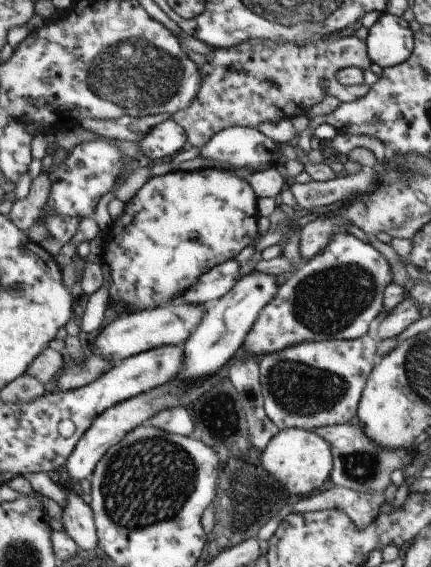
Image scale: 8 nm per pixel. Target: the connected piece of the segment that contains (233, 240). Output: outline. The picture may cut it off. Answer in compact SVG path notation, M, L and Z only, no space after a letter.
M218 165L217 167L202 168L194 170L191 172L175 170L170 171L163 175L153 176L139 191L137 195L129 201L129 203L124 203L124 209L118 219L111 221L105 232L105 247L103 247L103 258L102 262L107 264L109 273L111 275L111 285L110 285L110 301L116 306L123 305L125 309L121 309L122 314L131 313L141 313L141 311L152 310L153 308L158 308L161 306L166 306L171 302L176 302L181 300L187 289L191 289L207 271L211 271L214 267L224 264L226 261L237 257L245 247L249 245L255 245L260 238L259 231L259 197L255 193L255 189L247 183L246 178L238 177L234 173L235 169L224 168Z

